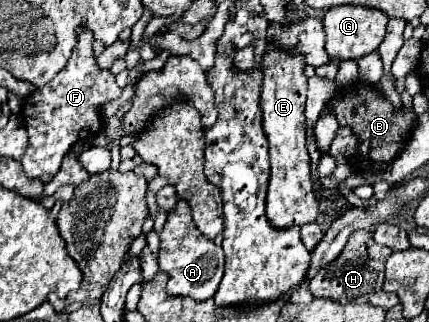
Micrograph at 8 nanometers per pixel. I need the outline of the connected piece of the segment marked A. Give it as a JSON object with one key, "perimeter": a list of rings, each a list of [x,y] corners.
{"perimeter":[[[180,199],[176,209],[168,215],[164,231],[160,235],[158,263],[160,271],[168,273],[170,277],[166,285],[166,291],[170,295],[182,295],[194,301],[206,301],[214,297],[220,285],[220,279],[224,275],[224,251],[222,247],[214,245],[208,237],[202,237],[202,233],[198,233],[198,227],[192,221],[192,209],[184,199]]]}

